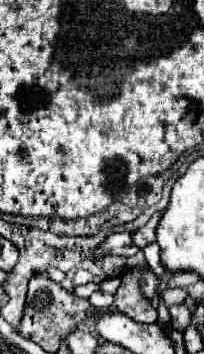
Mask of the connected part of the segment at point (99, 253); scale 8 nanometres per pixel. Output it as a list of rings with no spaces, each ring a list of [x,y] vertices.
[[[117,232],[117,234],[111,234],[107,236],[107,240],[95,250],[95,256],[97,258],[103,258],[107,252],[111,254],[117,254],[117,256],[135,256],[139,252],[139,246],[133,244],[133,234],[131,232]]]

